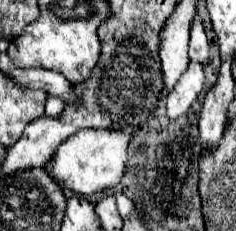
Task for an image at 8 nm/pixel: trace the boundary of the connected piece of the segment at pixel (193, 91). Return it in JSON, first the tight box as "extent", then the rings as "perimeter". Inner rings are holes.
{"extent":[166,62,204,118],"perimeter":[[[190,62],[188,70],[180,76],[180,80],[176,82],[174,90],[170,92],[168,100],[166,100],[166,114],[168,118],[178,118],[182,114],[186,114],[192,106],[192,102],[196,100],[196,96],[202,92],[204,88],[204,66],[198,62]]]}

